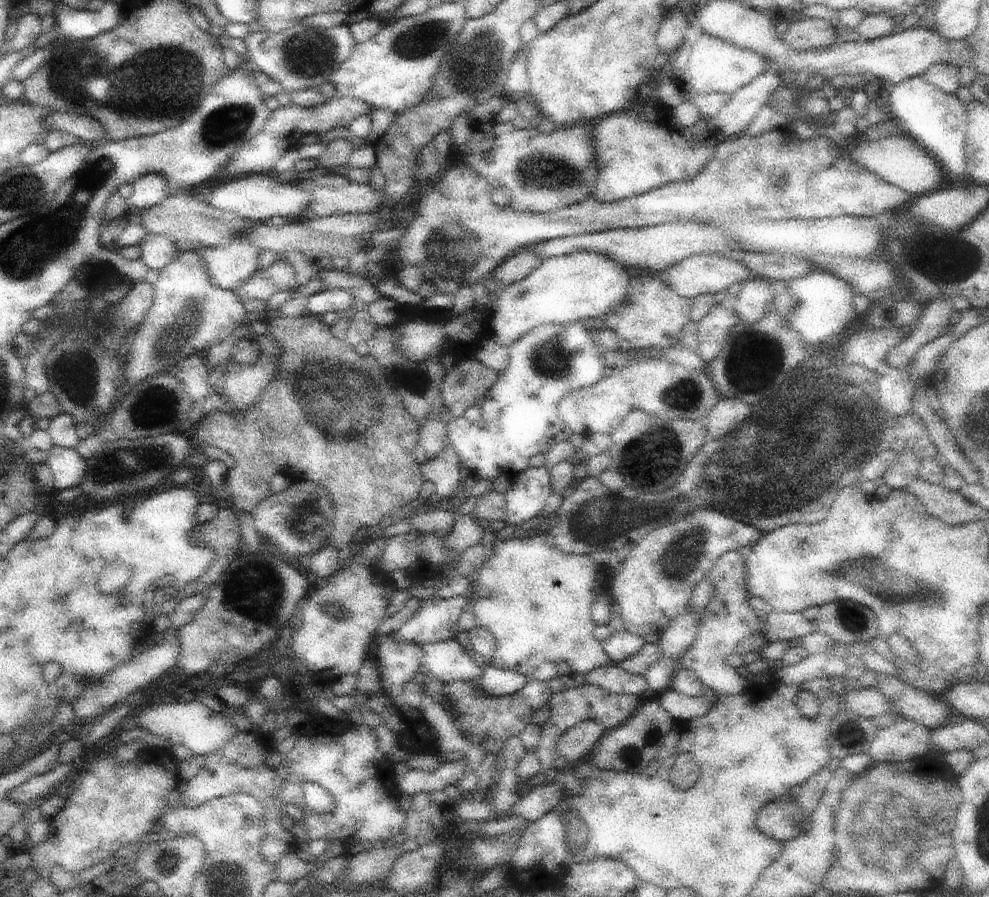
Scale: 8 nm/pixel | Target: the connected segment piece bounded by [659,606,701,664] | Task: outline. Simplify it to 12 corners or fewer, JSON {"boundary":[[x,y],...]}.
{"boundary":[[691,606],[659,634],[663,658],[675,664],[693,644],[701,620]]}

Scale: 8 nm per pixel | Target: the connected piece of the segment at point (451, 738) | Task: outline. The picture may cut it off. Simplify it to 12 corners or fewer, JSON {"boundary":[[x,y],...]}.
{"boundary":[[421,684],[423,716],[437,736],[437,760],[467,760],[469,770],[489,752],[463,738],[451,716]]}

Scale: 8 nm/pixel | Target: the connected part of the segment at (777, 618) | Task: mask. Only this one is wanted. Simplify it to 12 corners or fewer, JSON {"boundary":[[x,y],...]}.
{"boundary":[[769,612],[763,638],[801,640],[815,622],[795,612]]}

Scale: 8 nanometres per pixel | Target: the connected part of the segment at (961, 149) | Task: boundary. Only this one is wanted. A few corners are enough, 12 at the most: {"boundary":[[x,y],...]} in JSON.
{"boundary":[[925,76],[891,110],[951,182],[967,172],[967,108]]}

